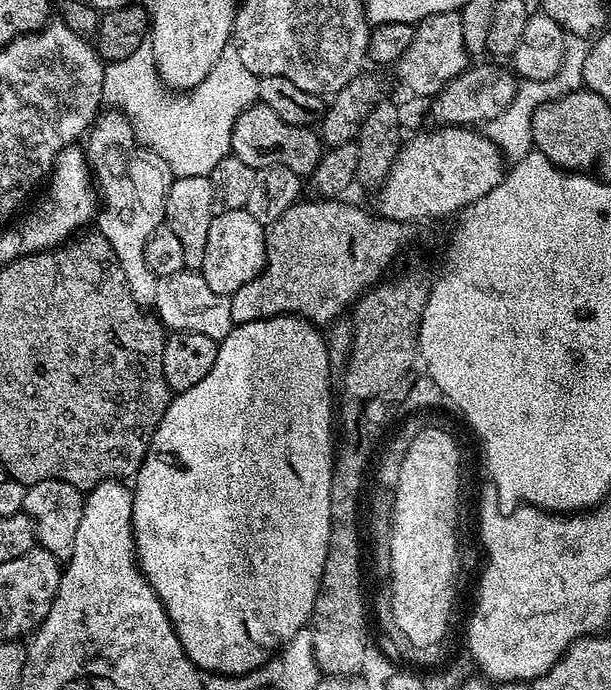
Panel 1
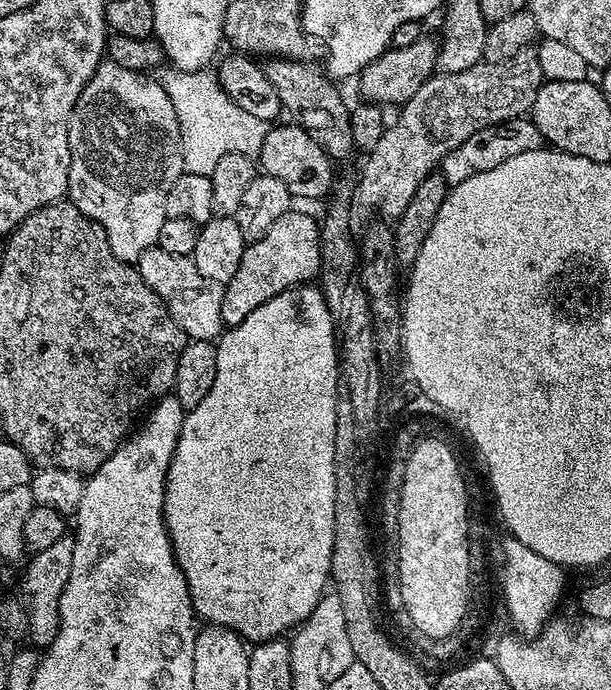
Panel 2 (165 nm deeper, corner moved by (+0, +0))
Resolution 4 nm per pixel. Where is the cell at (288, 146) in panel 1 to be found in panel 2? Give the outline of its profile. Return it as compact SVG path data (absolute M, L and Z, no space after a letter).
M280 122L269 127L266 142L262 142L262 150L258 157L259 167L262 169L263 175L273 176L286 182L293 197L300 199L301 196L304 200L322 199L321 201L323 201L334 187L334 175L332 176L334 162L324 153L322 146L318 146L318 142L314 142L311 134L301 128L299 124L284 123Z

